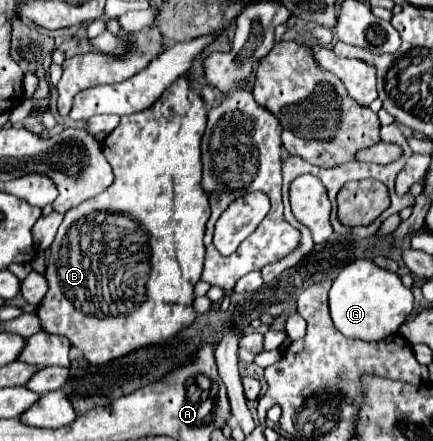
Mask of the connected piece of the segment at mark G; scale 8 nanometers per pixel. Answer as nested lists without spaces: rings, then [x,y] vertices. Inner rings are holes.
[[[368,258],[354,260],[346,268],[342,268],[342,272],[332,282],[328,298],[334,326],[346,338],[358,338],[366,342],[384,340],[386,336],[394,334],[398,326],[406,320],[406,316],[412,312],[414,304],[412,292],[394,272],[376,266]]]

